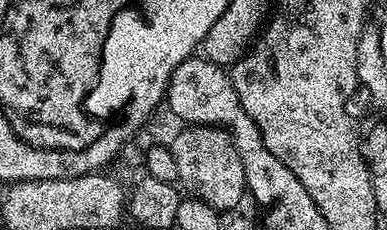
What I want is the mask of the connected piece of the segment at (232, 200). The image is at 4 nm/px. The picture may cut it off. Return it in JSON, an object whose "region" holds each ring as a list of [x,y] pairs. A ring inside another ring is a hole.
{"region":[[[195,124],[183,127],[179,137],[169,147],[176,160],[179,171],[177,183],[187,188],[189,195],[203,200],[218,212],[228,209],[239,202],[248,192],[246,171],[242,165],[242,156],[234,145],[234,140],[224,128],[215,128],[209,124]]]}

